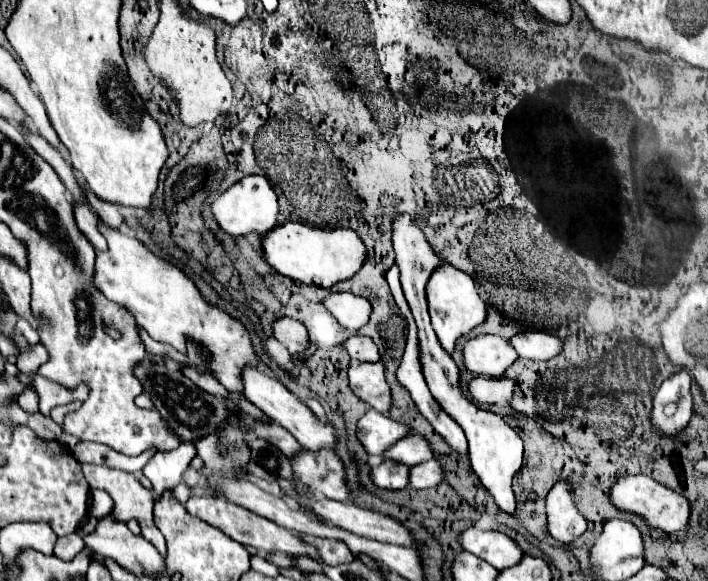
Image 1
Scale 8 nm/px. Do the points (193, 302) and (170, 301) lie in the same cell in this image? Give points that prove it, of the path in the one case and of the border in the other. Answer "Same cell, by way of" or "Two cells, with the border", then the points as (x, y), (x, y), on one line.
Same cell, by way of (182, 301)

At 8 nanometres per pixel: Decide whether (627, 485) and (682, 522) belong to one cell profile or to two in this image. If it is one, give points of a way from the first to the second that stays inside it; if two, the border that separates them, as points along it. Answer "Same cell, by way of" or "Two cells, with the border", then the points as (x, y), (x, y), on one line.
Same cell, by way of (639, 494), (674, 506)

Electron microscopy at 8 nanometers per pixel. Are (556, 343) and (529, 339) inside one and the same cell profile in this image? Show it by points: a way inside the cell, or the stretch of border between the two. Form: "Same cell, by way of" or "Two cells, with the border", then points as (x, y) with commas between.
Same cell, by way of (543, 342)

